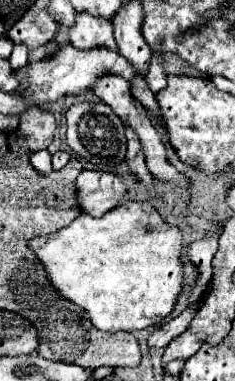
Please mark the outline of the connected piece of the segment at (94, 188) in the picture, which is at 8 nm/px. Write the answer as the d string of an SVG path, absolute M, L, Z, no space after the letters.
M82 170L74 186L80 210L94 218L110 212L124 196L124 180L112 172Z

